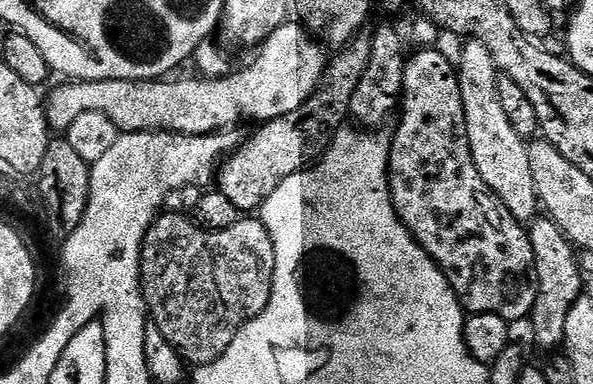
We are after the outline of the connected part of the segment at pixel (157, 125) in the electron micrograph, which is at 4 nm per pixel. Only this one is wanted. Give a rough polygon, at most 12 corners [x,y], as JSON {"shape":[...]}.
{"shape":[[277,26],[215,79],[77,80],[48,129],[107,115],[127,134],[209,135],[293,114],[323,82],[324,45]]}

